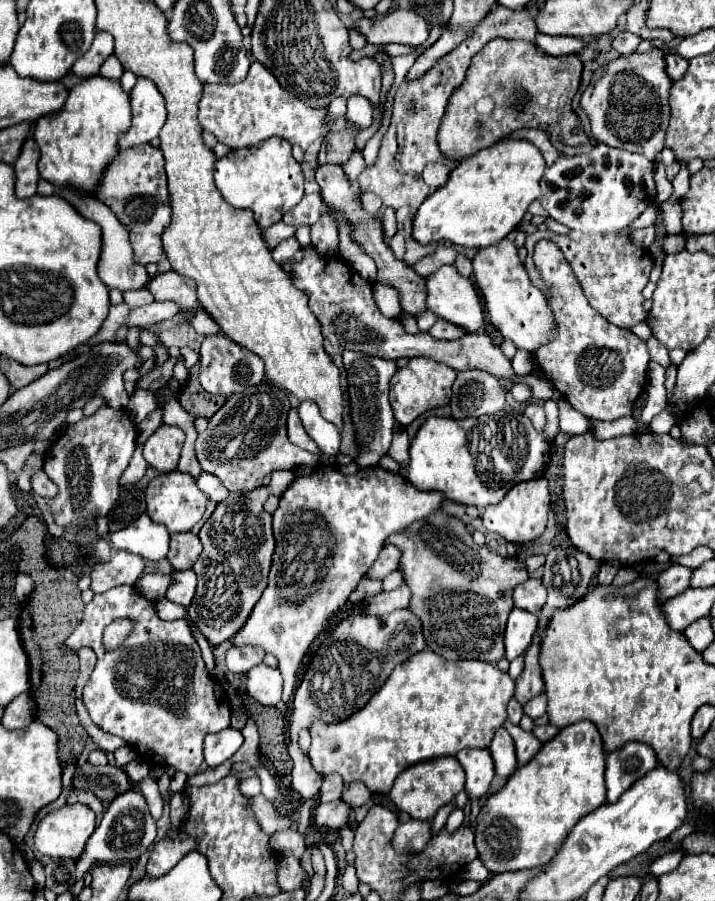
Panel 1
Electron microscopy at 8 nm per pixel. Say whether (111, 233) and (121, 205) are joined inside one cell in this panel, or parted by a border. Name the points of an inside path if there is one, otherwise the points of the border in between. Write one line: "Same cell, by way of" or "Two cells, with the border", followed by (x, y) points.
Two cells, with the border (97, 198), (113, 211), (113, 214), (116, 215), (122, 225), (126, 226), (126, 229), (129, 231), (134, 259), (140, 265), (146, 266)

